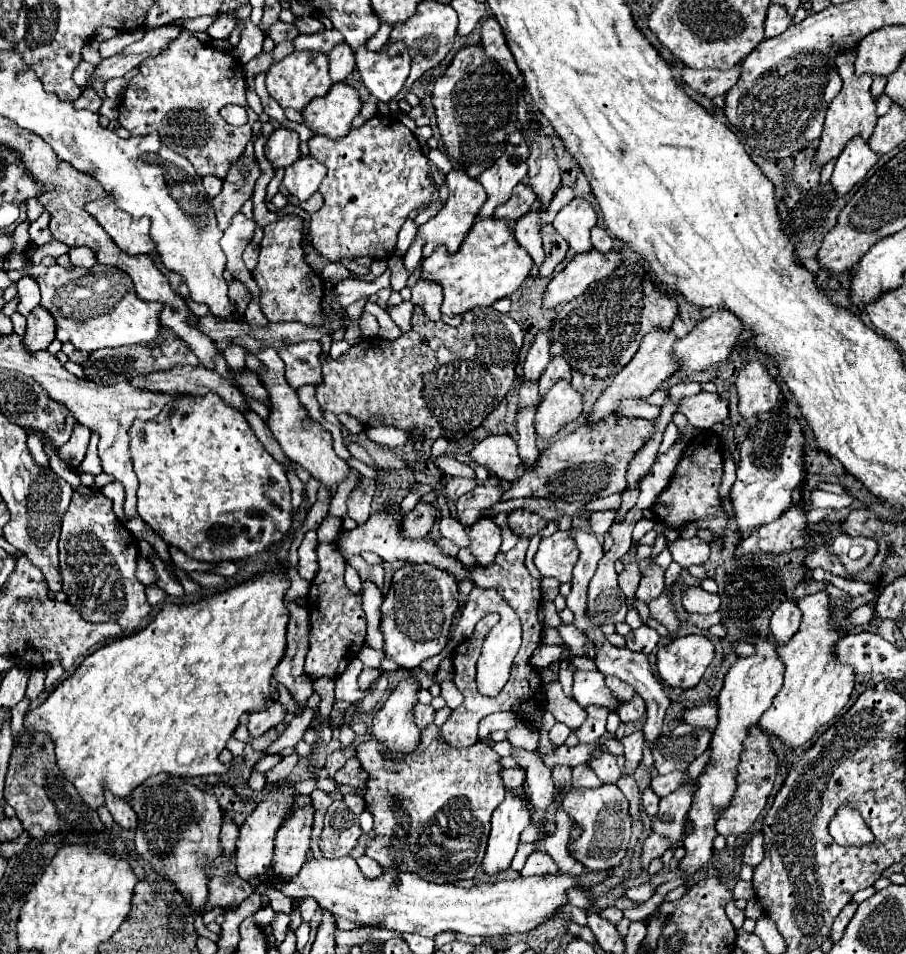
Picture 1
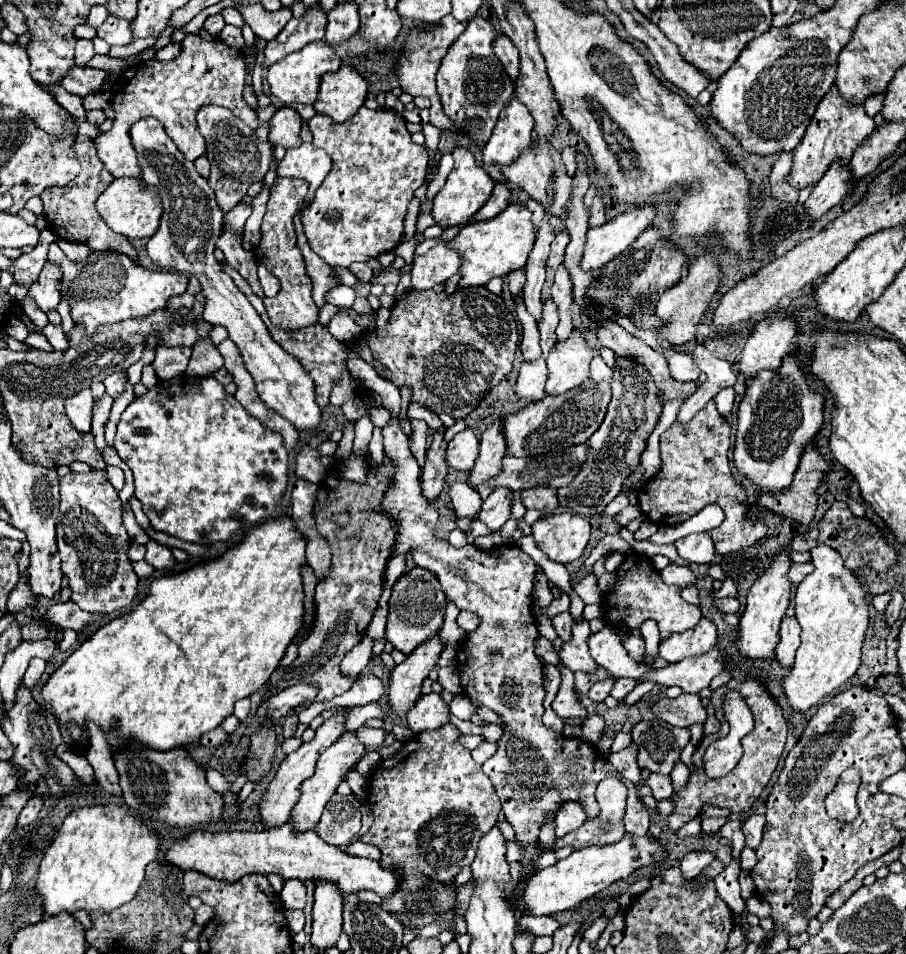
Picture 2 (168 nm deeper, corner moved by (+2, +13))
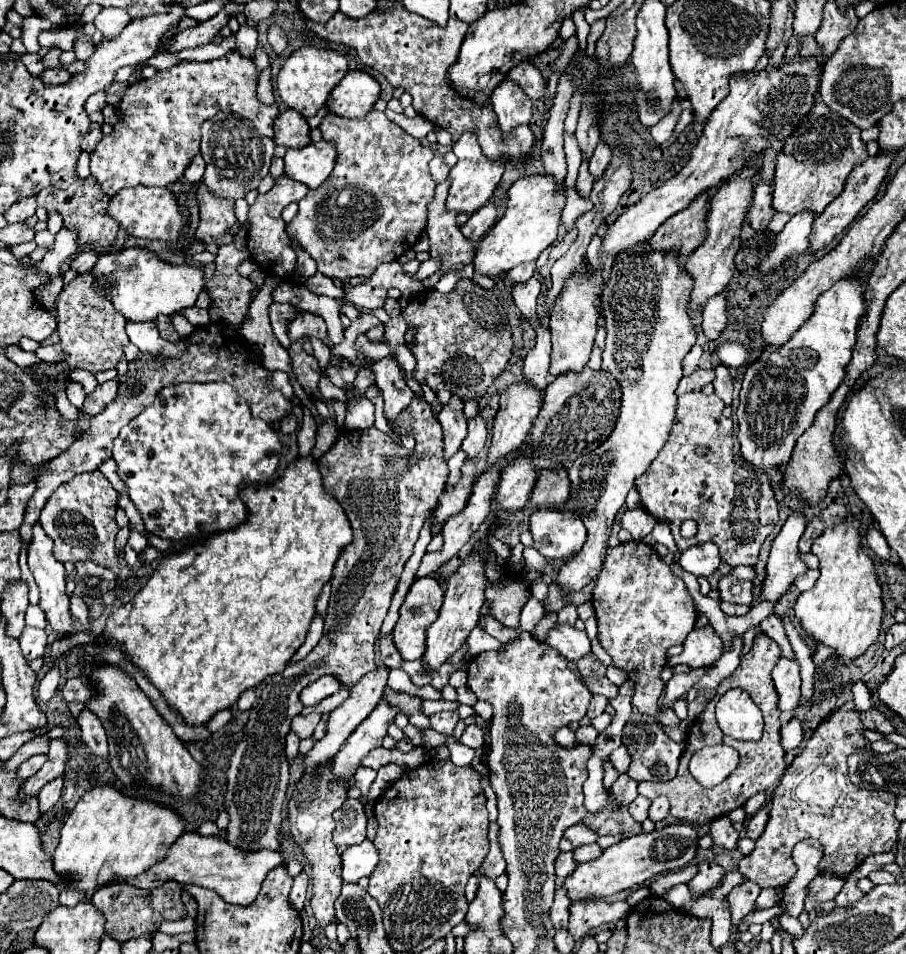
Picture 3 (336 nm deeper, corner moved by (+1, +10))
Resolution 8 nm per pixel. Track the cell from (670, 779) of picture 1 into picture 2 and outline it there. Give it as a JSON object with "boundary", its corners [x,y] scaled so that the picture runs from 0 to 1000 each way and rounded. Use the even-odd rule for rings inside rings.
{"boundary":[[[723,809],[723,811],[719,811],[719,813],[714,816],[714,822],[719,824],[723,839],[730,839],[730,836],[741,836],[741,832],[743,832],[741,813],[734,813],[734,811]]]}

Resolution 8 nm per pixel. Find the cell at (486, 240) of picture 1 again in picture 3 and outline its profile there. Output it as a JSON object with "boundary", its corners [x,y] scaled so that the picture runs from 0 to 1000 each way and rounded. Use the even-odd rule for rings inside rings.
{"boundary":[[[592,181],[572,188],[561,198],[561,215],[554,230],[532,251],[532,257],[525,263],[523,284],[539,290],[550,290],[550,286],[563,284],[574,276],[592,274],[594,267],[616,251],[616,238],[620,234],[618,225],[623,215],[625,194],[616,194],[609,183]]]}

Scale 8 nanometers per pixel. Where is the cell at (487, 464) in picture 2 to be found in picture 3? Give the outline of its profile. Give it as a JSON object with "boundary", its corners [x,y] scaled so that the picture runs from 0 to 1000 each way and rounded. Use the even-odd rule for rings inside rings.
{"boundary":[[[574,399],[563,404],[554,414],[552,414],[552,431],[545,439],[545,448],[543,448],[543,466],[541,466],[541,475],[539,475],[539,485],[545,487],[552,479],[565,477],[581,460],[581,456],[585,454],[585,448],[589,445],[589,439],[594,435],[598,427],[598,410],[589,410],[589,406],[585,406],[585,401]]]}

